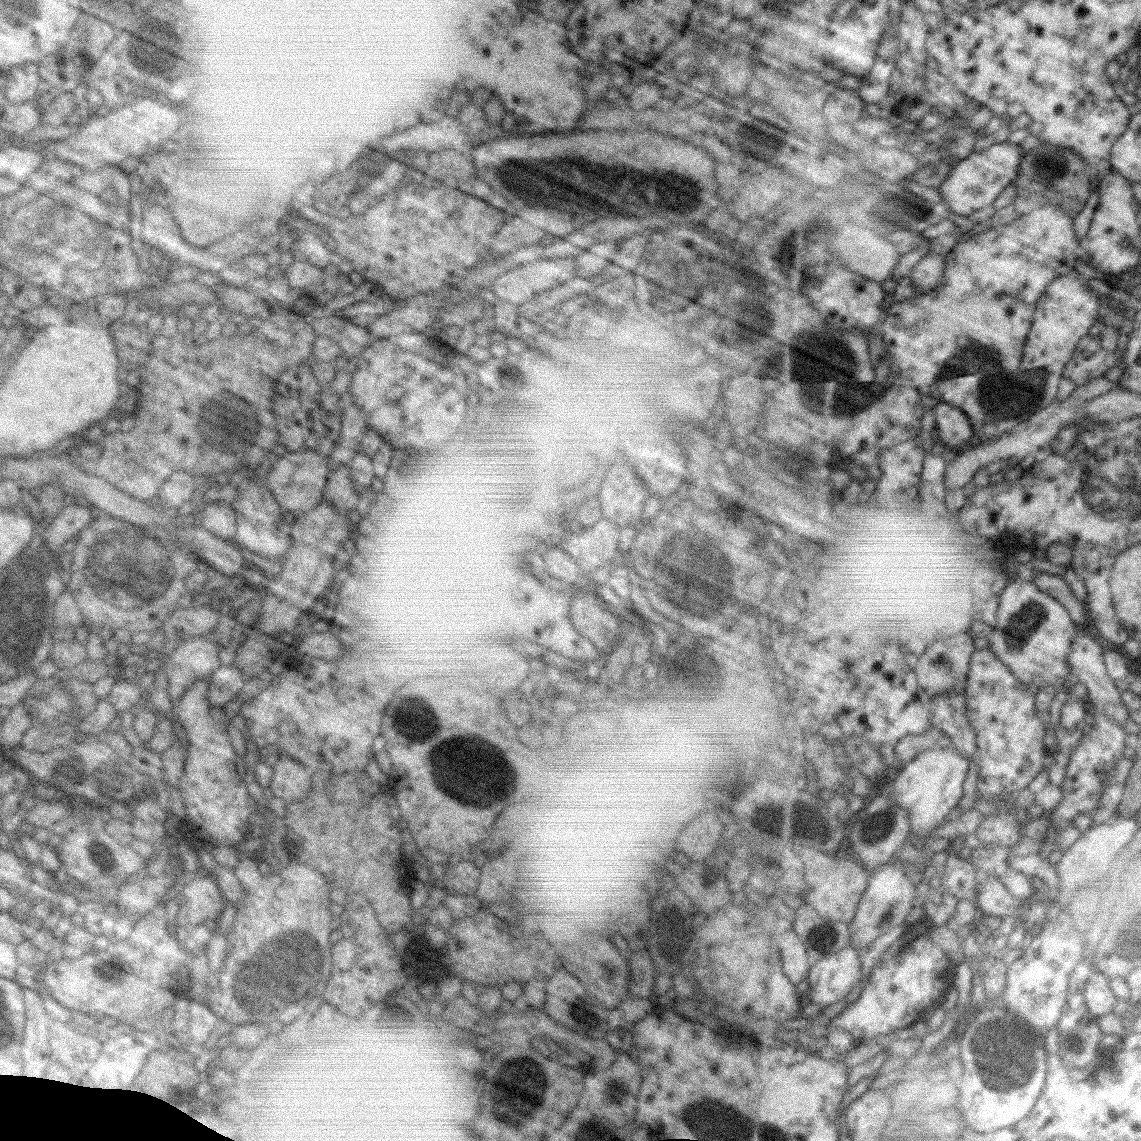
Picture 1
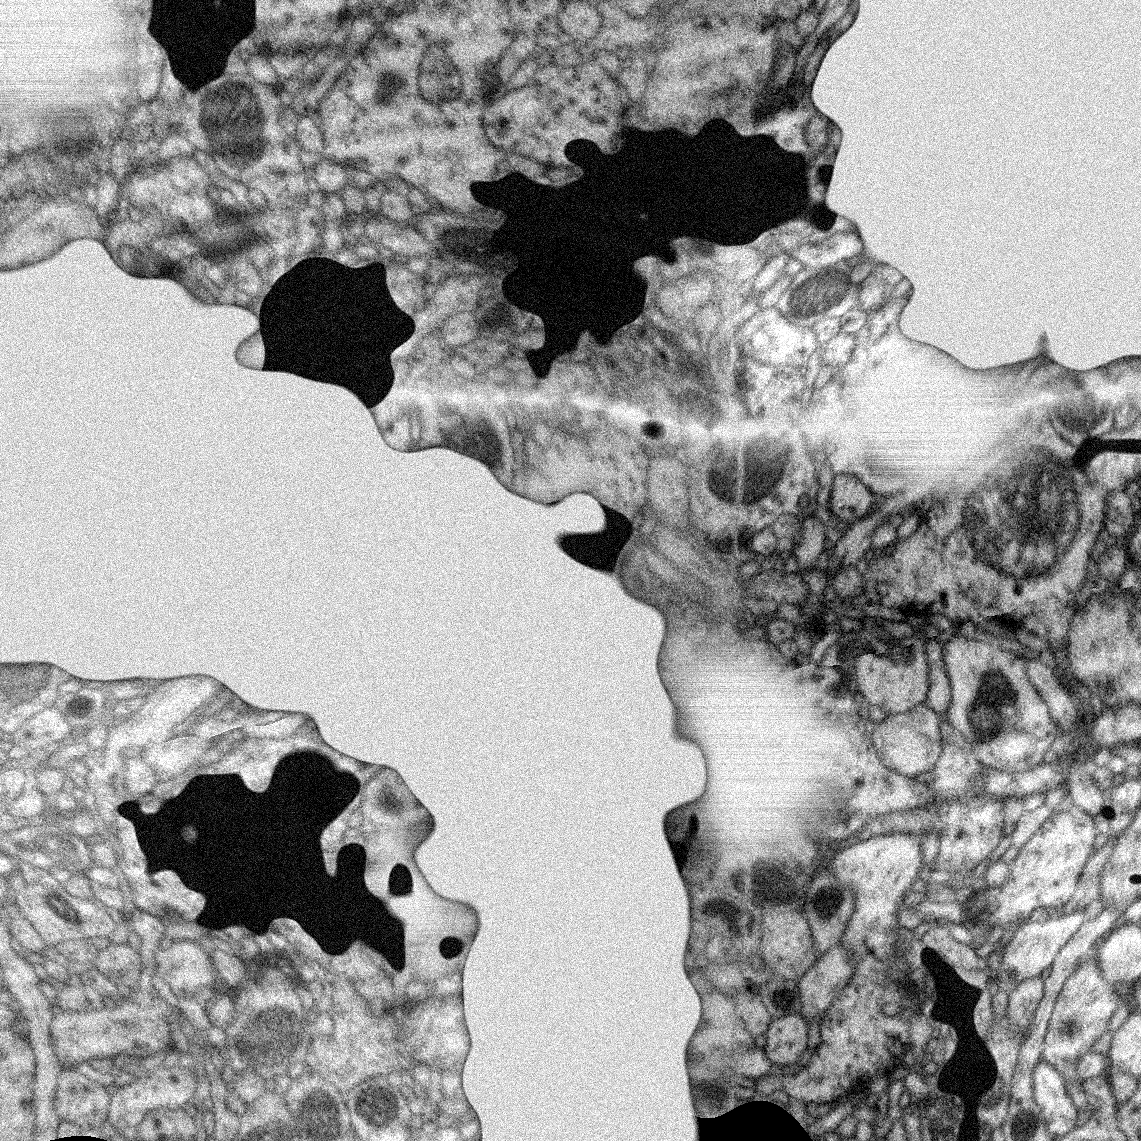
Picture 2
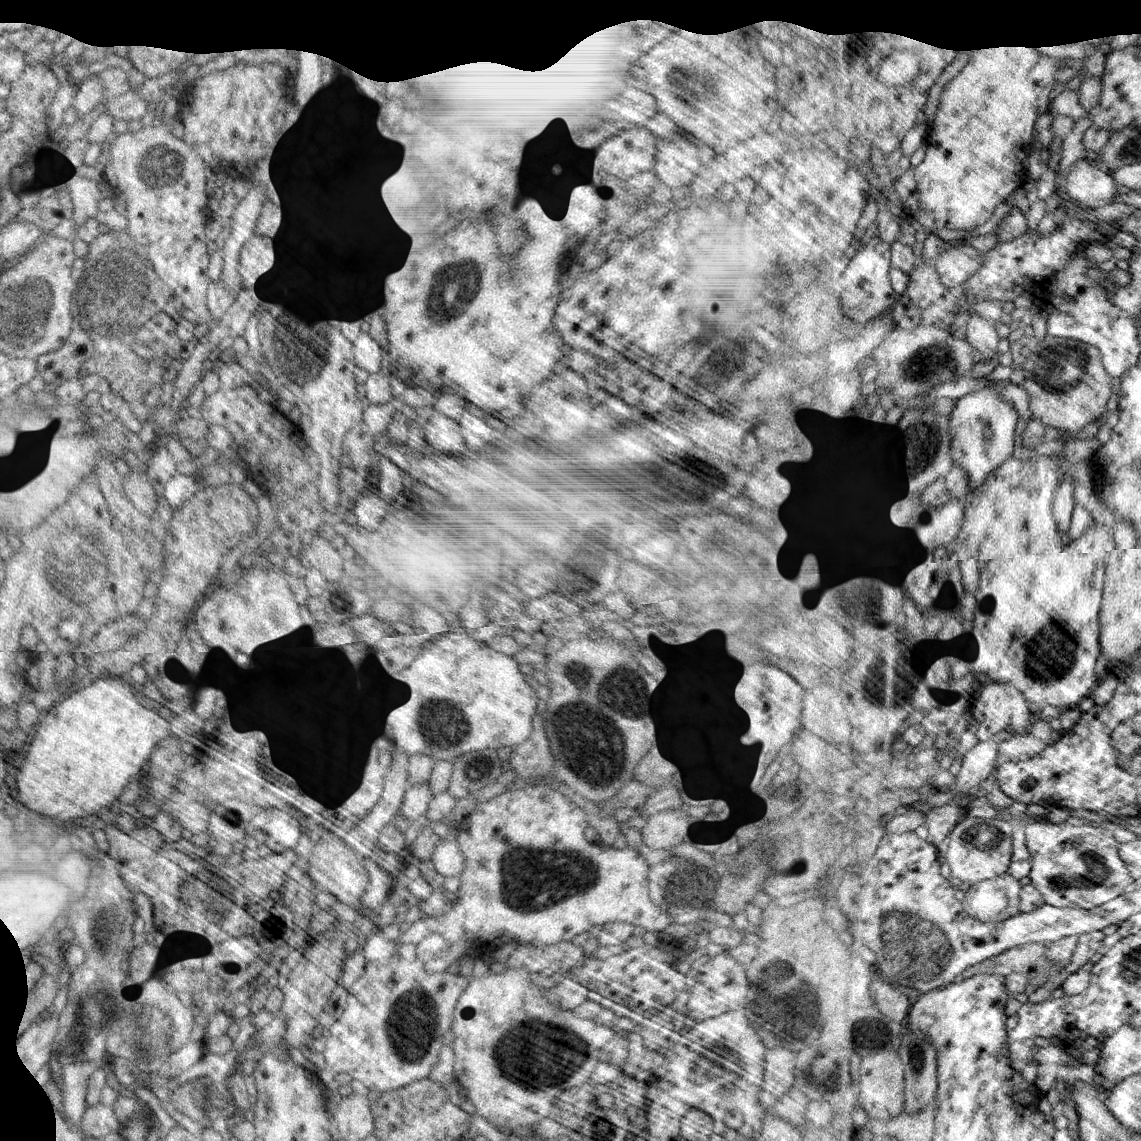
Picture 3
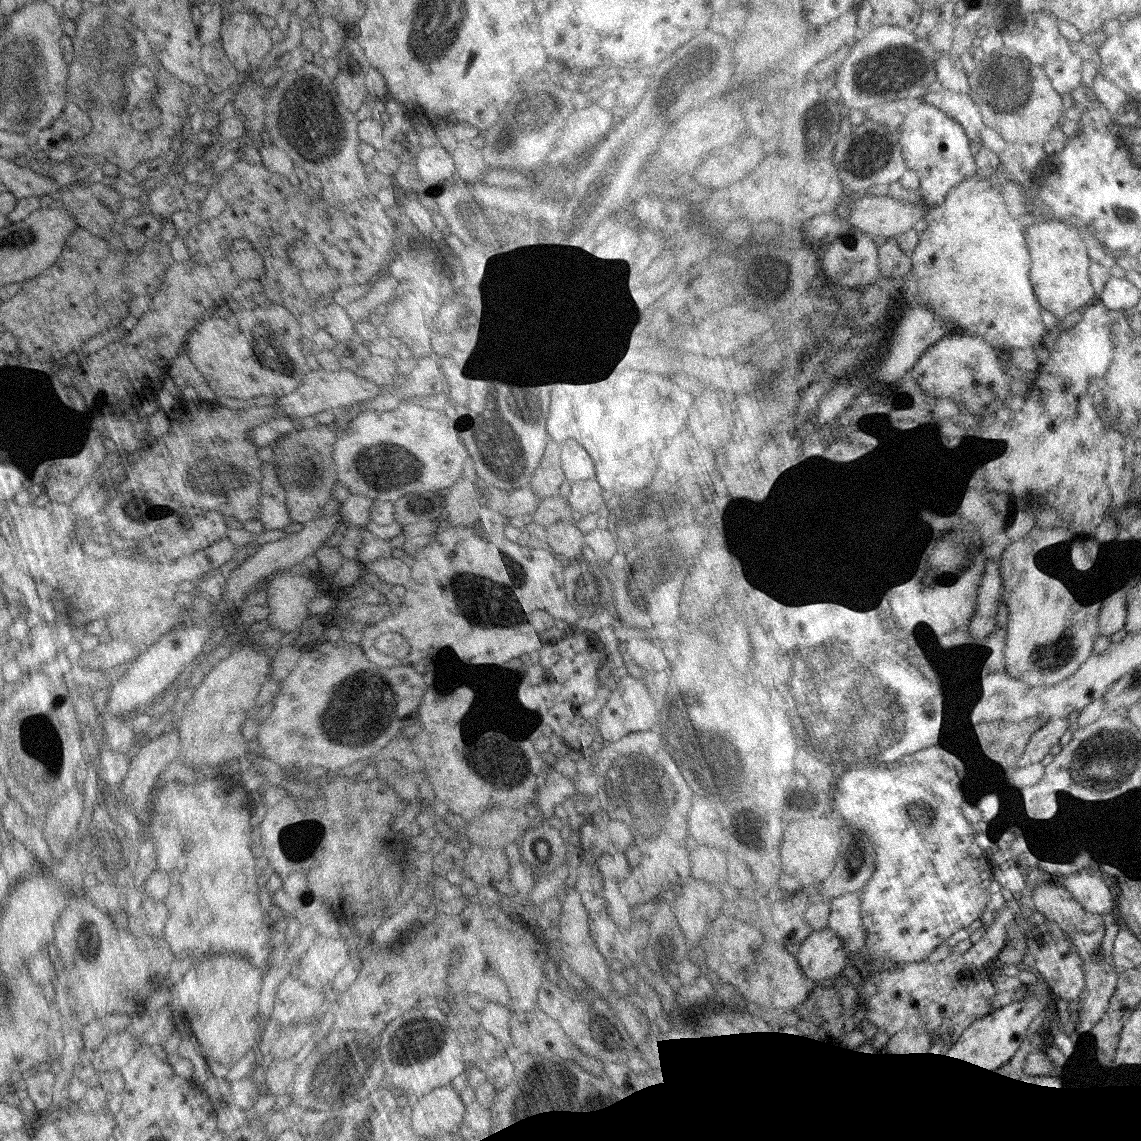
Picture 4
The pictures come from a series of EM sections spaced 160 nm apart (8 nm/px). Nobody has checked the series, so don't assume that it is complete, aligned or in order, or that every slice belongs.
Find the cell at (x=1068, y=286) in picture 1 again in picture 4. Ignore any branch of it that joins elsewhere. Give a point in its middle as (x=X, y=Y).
(x=1059, y=253)

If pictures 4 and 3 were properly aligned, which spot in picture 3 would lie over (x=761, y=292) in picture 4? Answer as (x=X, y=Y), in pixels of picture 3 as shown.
(x=861, y=614)

